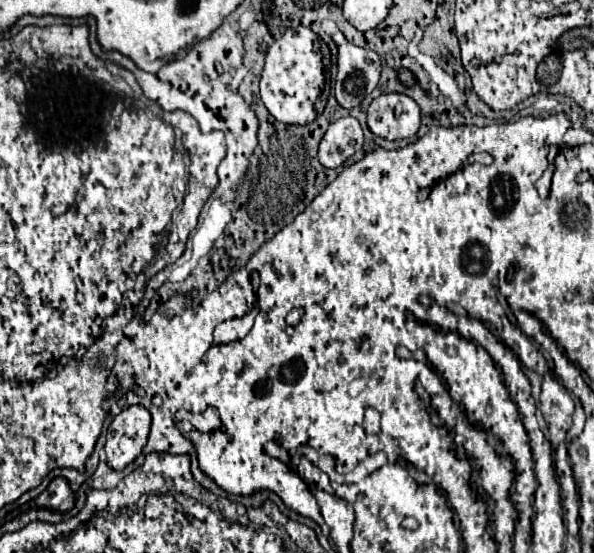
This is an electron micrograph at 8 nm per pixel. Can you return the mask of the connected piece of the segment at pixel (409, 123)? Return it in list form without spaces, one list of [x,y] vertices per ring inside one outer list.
[[[408,95],[376,97],[368,107],[368,127],[376,137],[390,141],[414,137],[420,127],[420,109]]]

